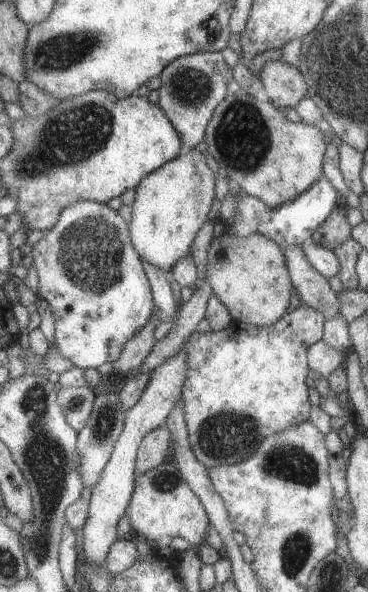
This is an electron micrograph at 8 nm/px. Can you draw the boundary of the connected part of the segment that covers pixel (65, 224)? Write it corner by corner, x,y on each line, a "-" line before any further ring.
80,201
80,202
76,202
76,204
72,204
72,206
67,206
67,207
66,207
66,208
63,208
63,209
62,209
62,210
61,210
61,211
60,211
60,214
59,214
59,216
58,216
58,218
56,218
56,220
57,220
57,221
56,221
56,222
55,222
55,223
54,223
54,226
52,226
52,228
49,228
49,229
48,229
48,230
47,230
47,231
44,231
44,232
43,232
43,236
42,236
42,237
41,237
41,238
40,238
40,239
39,239
39,240
38,240
38,241
37,241
37,242
36,242
36,244
35,244
35,245
34,245
34,246
33,246
33,247
32,247
32,248
31,248
31,251
30,251
30,252
29,252
29,253
30,253
30,255
31,255
31,257
32,257
32,263
31,263
31,265
32,265
32,266
34,266
34,268
35,268
35,271
36,271
36,274
37,274
37,288
36,288
36,294
35,294
35,295
36,295
36,297
37,297
37,296
38,296
38,298
42,298
42,299
43,299
43,300
44,300
44,301
45,301
45,302
46,302
46,303
47,303
47,306
48,306
48,307
49,307
49,309
50,309
50,312
52,312
52,316
53,316
53,319
54,319
54,332
53,332
53,336
54,336
54,341
53,341
53,343
51,343
51,342
50,342
50,343
48,343
48,351
47,351
47,352
46,352
46,354
45,354
45,355
44,355
44,356
38,356
38,355
36,355
36,354
34,354
34,353
31,353
31,352
27,352
27,350
26,350
26,349
24,349
24,350
21,350
21,349
18,349
18,350
19,350
19,351
18,351
18,355
19,355
19,357
21,357
21,359
22,359
22,361
23,361
23,363
24,363
24,372
25,372
25,373
32,373
32,374
34,374
34,372
33,372
33,370
34,370
34,369
35,369
35,368
39,368
39,367
41,367
41,368
42,368
42,367
44,367
44,364
45,364
45,361
46,361
46,356
47,356
47,353
48,353
48,352
49,352
49,351
50,351
50,350
51,350
51,349
53,349
53,350
55,350
55,353
57,353
57,354
58,354
58,355
60,355
60,356
62,356
62,358
68,358
68,360
70,360
70,361
71,361
71,362
72,362
72,364
74,364
74,366
76,366
76,367
78,367
78,368
80,368
80,369
81,369
81,370
82,370
82,371
84,371
84,370
85,370
85,369
95,369
95,368
98,368
98,366
100,366
100,364
103,364
103,363
104,363
104,362
110,362
110,364
112,364
112,362
114,362
114,360
116,360
116,358
118,358
118,356
120,356
120,352
122,352
122,349
123,349
123,344
124,344
124,343
125,343
125,342
126,342
126,341
127,341
127,340
128,340
128,339
129,339
129,338
130,338
130,336
132,336
132,334
134,334
134,332
136,332
136,330
138,330
138,329
139,329
139,328
140,328
140,327
142,327
142,326
144,326
144,324
146,324
146,322
148,322
148,320
150,320
150,316
152,316
152,310
153,310
153,308
154,308
154,304
153,304
153,298
152,298
152,295
151,295
151,290
150,290
150,285
149,285
149,282
148,282
148,279
147,279
147,278
146,278
146,275
145,275
145,272
144,272
144,269
143,269
143,262
142,262
142,260
140,260
140,256
138,256
138,254
136,254
136,250
135,250
135,248
134,248
134,247
133,247
133,246
132,246
132,242
131,242
131,240
130,240
130,230
129,230
129,228
128,228
128,223
127,223
127,222
126,222
126,221
125,221
125,220
124,220
124,219
123,219
123,218
122,218
122,217
121,217
121,215
120,215
120,214
119,214
119,212
118,212
118,211
117,211
117,210
114,210
114,209
112,209
112,208
110,208
110,207
108,207
108,206
107,206
107,205
106,205
106,204
105,204
105,203
99,203
99,202
98,202
98,201
84,201
84,202
82,202
82,201

